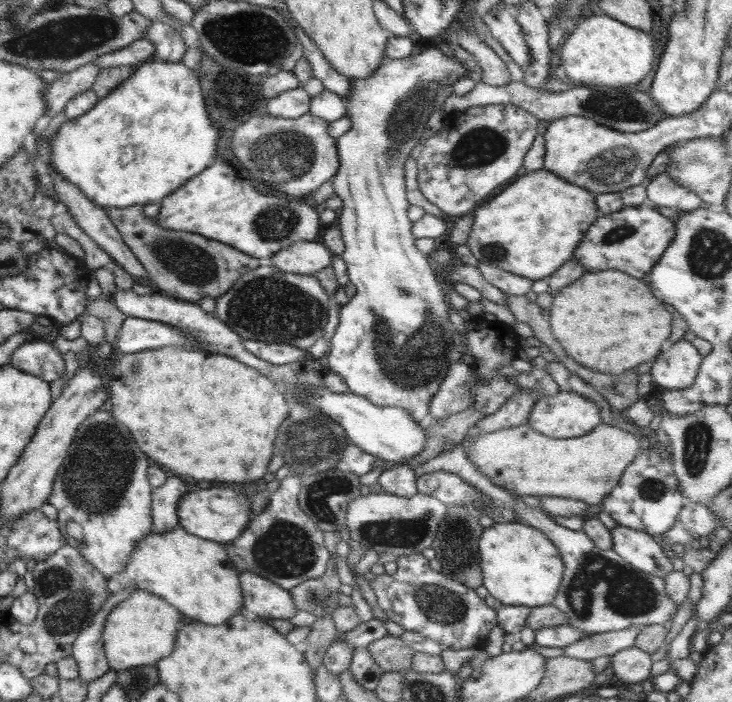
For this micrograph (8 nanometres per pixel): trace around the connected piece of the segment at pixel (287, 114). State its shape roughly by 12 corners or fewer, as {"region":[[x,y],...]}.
{"region":[[302,86],[269,98],[266,113],[274,118],[300,118],[311,96]]}

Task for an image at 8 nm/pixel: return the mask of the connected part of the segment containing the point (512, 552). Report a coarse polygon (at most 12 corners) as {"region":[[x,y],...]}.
{"region":[[524,522],[478,543],[483,585],[500,604],[552,604],[564,562]]}

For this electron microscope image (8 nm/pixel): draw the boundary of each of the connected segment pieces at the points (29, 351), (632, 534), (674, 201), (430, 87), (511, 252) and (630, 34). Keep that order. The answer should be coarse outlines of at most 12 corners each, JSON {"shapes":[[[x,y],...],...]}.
{"shapes":[[[50,340],[20,344],[10,364],[49,383],[66,374]],[[618,525],[614,552],[660,578],[674,570],[652,535]],[[668,172],[647,182],[655,206],[691,212],[702,199]],[[437,47],[350,78],[332,184],[349,283],[324,360],[427,423],[446,286],[415,247],[404,164]],[[523,171],[472,213],[481,264],[532,282],[601,215],[590,190]],[[583,17],[560,46],[575,85],[627,88],[654,64],[650,35]]]}

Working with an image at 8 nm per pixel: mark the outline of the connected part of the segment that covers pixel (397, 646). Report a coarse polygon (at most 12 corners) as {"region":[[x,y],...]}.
{"region":[[390,634],[366,647],[383,672],[412,668],[416,651]]}

